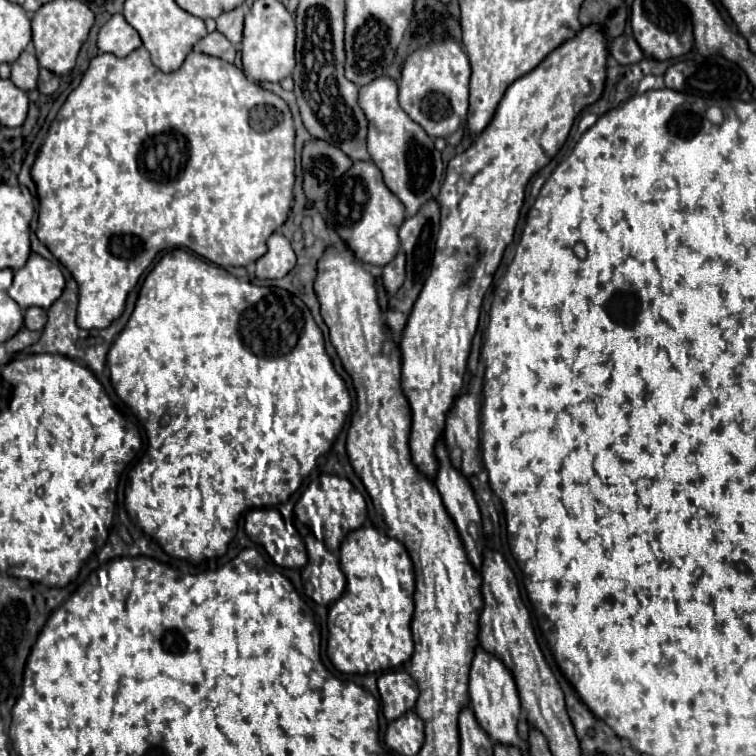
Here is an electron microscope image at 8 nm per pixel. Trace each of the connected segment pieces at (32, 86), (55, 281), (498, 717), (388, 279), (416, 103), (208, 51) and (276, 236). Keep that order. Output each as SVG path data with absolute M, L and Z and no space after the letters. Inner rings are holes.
M23 51L21 57L11 65L11 81L21 91L31 93L37 89L37 79L39 79L39 63L33 51Z
M31 253L25 267L15 271L9 295L23 311L33 305L49 309L51 303L55 303L63 293L63 287L65 279L61 269L51 261L43 259L41 255Z
M481 647L477 649L477 655L475 655L473 665L471 665L469 699L471 699L471 709L473 709L481 729L495 743L507 743L507 745L515 745L522 751L529 750L528 742L521 739L519 733L517 733L517 723L519 723L519 715L521 715L521 703L519 703L519 695L517 695L513 675L507 671L507 667L497 657L483 651Z
M403 251L397 253L397 257L383 267L383 287L389 295L393 295L401 285L403 285L403 279L405 279L405 255Z
M445 35L427 47L419 47L403 63L399 81L399 103L431 137L449 137L457 131L469 107L471 63L465 49Z
M213 31L209 33L205 39L201 39L193 51L199 51L199 53L205 53L205 55L213 55L213 57L219 57L219 59L225 59L229 63L233 63L235 55L237 55L237 49L227 41L225 35L221 35L219 31Z
M273 233L267 239L267 253L257 261L257 279L279 279L295 267L295 253L291 241L281 233Z

